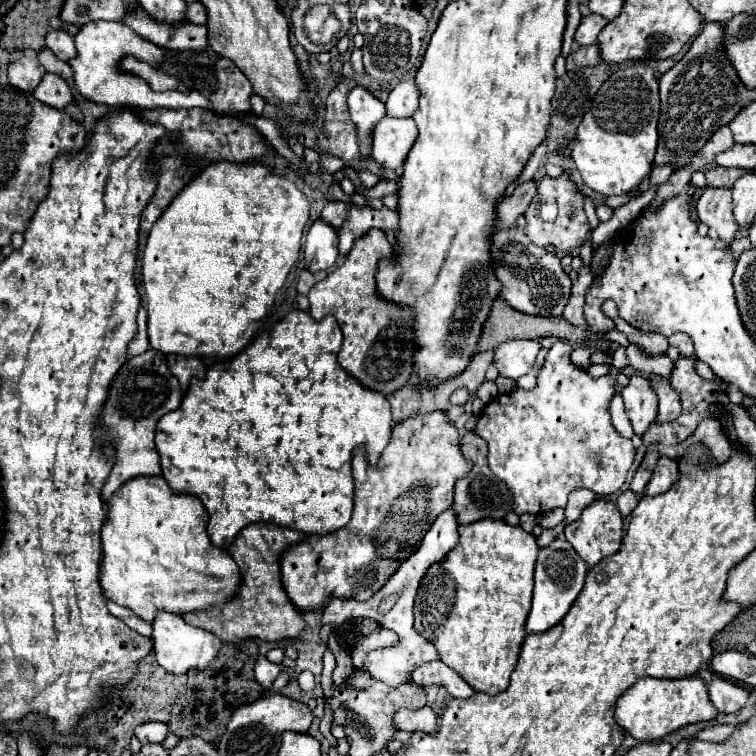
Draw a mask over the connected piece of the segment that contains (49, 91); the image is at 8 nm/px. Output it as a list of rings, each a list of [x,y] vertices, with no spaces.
[[[45,73],[41,83],[35,87],[33,97],[37,101],[41,101],[49,107],[57,107],[57,109],[63,109],[65,105],[69,105],[73,101],[69,85],[53,73]]]

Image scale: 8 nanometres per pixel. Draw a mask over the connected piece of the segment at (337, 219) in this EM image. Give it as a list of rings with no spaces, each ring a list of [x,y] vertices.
[[[333,201],[333,203],[327,203],[323,213],[321,213],[321,219],[325,219],[325,223],[329,223],[331,227],[341,227],[341,223],[345,221],[345,215],[347,215],[347,203],[341,203],[341,201]]]

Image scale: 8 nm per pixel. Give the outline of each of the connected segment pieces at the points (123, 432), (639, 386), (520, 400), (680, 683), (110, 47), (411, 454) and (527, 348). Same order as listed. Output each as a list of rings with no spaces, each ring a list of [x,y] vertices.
[[[147,349],[145,353],[131,357],[121,371],[117,373],[115,381],[111,383],[109,389],[109,399],[101,411],[101,423],[103,427],[97,427],[97,435],[105,439],[115,439],[117,443],[117,453],[113,459],[111,475],[103,487],[103,501],[117,491],[125,481],[139,477],[139,475],[159,475],[161,473],[161,463],[159,463],[159,453],[155,449],[155,425],[157,421],[177,409],[181,405],[183,391],[177,383],[177,377],[169,371],[165,363],[165,355],[159,351]]]
[[[631,377],[629,385],[621,391],[627,417],[637,435],[643,435],[657,417],[657,393],[651,389],[649,379]]]
[[[555,341],[545,357],[545,367],[539,373],[535,389],[525,391],[517,387],[511,393],[497,395],[485,405],[475,427],[475,433],[489,445],[489,469],[509,487],[517,515],[541,515],[565,507],[567,495],[577,487],[591,489],[599,497],[611,495],[625,483],[635,457],[633,443],[621,437],[611,425],[609,403],[617,393],[615,379],[609,375],[593,379],[587,371],[577,369],[571,363],[571,351],[571,343]]]
[[[693,675],[683,679],[655,679],[645,677],[629,687],[625,695],[621,695],[615,707],[615,719],[621,729],[625,729],[637,741],[655,741],[661,739],[683,725],[699,723],[699,721],[713,721],[717,717],[715,707],[709,701],[705,683]]]
[[[113,21],[87,23],[75,35],[75,47],[77,47],[77,55],[75,55],[75,59],[69,59],[67,63],[73,69],[73,81],[75,81],[77,91],[87,101],[109,105],[109,107],[141,107],[141,109],[205,107],[208,110],[213,109],[209,99],[203,97],[197,89],[189,91],[189,93],[181,93],[181,91],[157,93],[149,85],[145,85],[143,79],[129,75],[129,73],[121,73],[119,71],[119,59],[125,57],[125,55],[133,55],[133,57],[147,61],[147,63],[153,63],[153,65],[171,57],[169,51],[165,51],[165,49],[153,45],[151,41],[139,37],[133,29],[129,29],[123,23],[113,23]]]
[[[443,411],[409,417],[393,427],[391,441],[379,457],[379,463],[371,467],[363,453],[351,459],[351,471],[355,479],[355,507],[351,521],[339,531],[325,537],[305,537],[281,555],[281,579],[285,579],[285,591],[301,611],[317,611],[327,605],[329,597],[367,601],[377,593],[385,581],[397,571],[397,567],[417,551],[425,531],[433,525],[433,519],[447,511],[453,503],[453,487],[459,477],[471,469],[471,461],[461,455],[459,433],[447,421]]]
[[[505,341],[495,349],[495,367],[503,377],[519,379],[533,369],[539,349],[539,341]]]

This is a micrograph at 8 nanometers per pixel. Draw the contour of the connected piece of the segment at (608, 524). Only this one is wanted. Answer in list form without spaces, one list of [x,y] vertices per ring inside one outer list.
[[[597,499],[593,501],[589,507],[583,509],[581,517],[577,521],[573,521],[571,525],[565,527],[565,537],[567,541],[573,545],[573,549],[581,555],[581,559],[587,563],[587,567],[591,569],[593,565],[597,565],[601,559],[613,555],[619,547],[621,547],[621,539],[623,539],[623,519],[619,515],[619,509],[613,501],[603,501]]]

